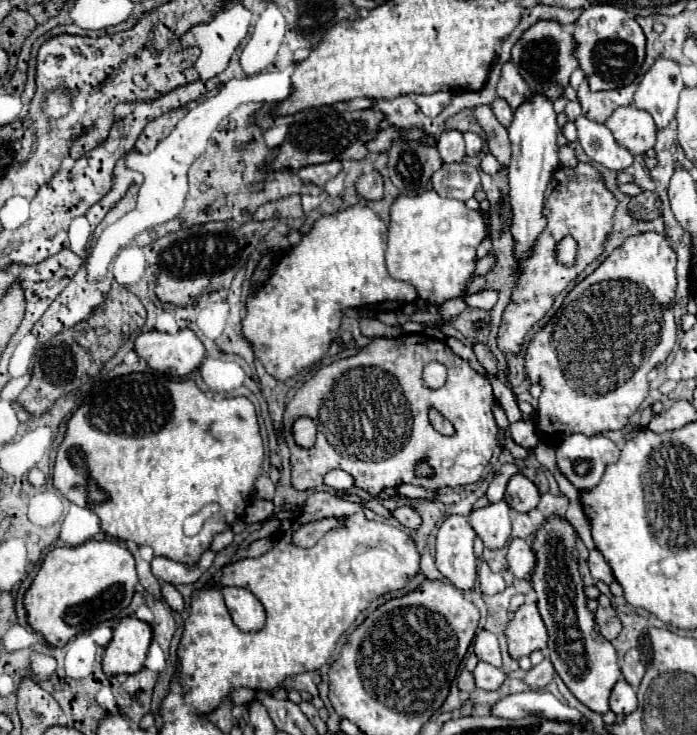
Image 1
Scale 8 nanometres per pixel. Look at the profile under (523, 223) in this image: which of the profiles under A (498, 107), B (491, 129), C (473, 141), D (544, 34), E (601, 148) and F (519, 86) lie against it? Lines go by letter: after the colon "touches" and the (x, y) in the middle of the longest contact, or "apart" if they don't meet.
A: touches (512, 119)
B: touches (510, 147)
C: apart
D: touches (543, 95)
E: apart
F: touches (524, 102)

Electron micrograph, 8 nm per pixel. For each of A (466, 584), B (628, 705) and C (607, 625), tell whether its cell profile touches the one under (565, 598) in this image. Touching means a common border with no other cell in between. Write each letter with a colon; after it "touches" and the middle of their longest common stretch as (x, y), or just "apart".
A: apart
B: touches (610, 693)
C: touches (597, 628)

